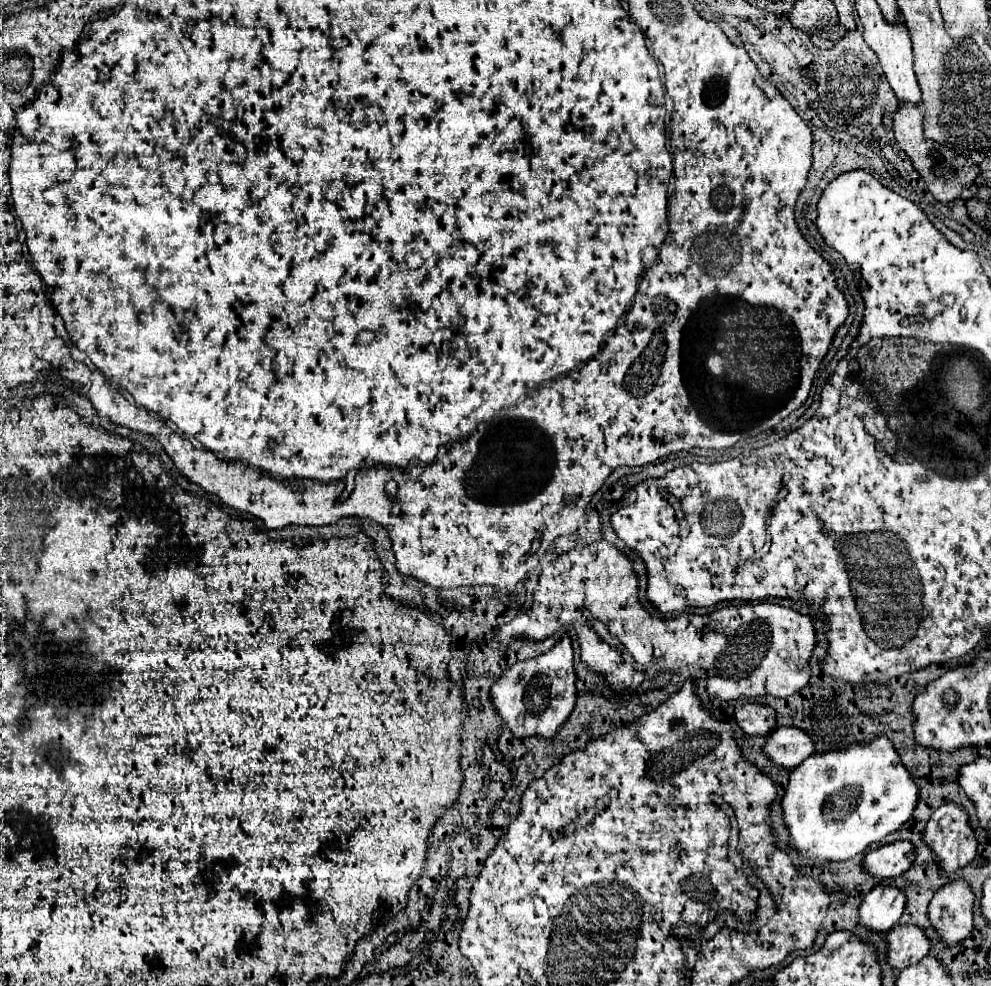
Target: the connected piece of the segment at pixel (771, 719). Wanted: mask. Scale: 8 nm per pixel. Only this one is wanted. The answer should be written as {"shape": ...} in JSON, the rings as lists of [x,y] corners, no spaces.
{"shape":[[[754,702],[740,704],[734,712],[734,718],[748,736],[766,736],[776,726],[774,708],[764,704],[754,704]]]}

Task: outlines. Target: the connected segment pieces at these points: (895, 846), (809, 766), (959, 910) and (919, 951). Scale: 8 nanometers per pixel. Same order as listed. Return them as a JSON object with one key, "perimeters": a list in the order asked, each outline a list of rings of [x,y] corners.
{"perimeters":[[[[892,842],[868,852],[862,860],[862,870],[874,878],[894,878],[910,868],[914,850],[910,842]]],[[[882,736],[868,744],[852,744],[846,750],[812,754],[790,772],[790,782],[780,804],[790,836],[790,848],[794,848],[804,858],[848,860],[866,852],[870,844],[878,844],[890,832],[898,830],[912,816],[916,802],[918,788],[912,782],[910,772],[902,766],[892,742]]],[[[966,880],[944,884],[928,904],[928,918],[948,946],[962,942],[972,930],[974,894]]],[[[894,926],[894,930],[886,936],[886,962],[894,970],[904,970],[918,960],[922,960],[928,954],[930,940],[924,936],[924,932],[918,926]]]]}

